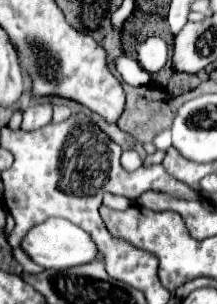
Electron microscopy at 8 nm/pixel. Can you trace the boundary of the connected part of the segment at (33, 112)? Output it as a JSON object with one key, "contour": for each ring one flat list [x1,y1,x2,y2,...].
{"contour":[[34,104,24,110,22,128,24,130,36,130,52,122,52,104]]}

